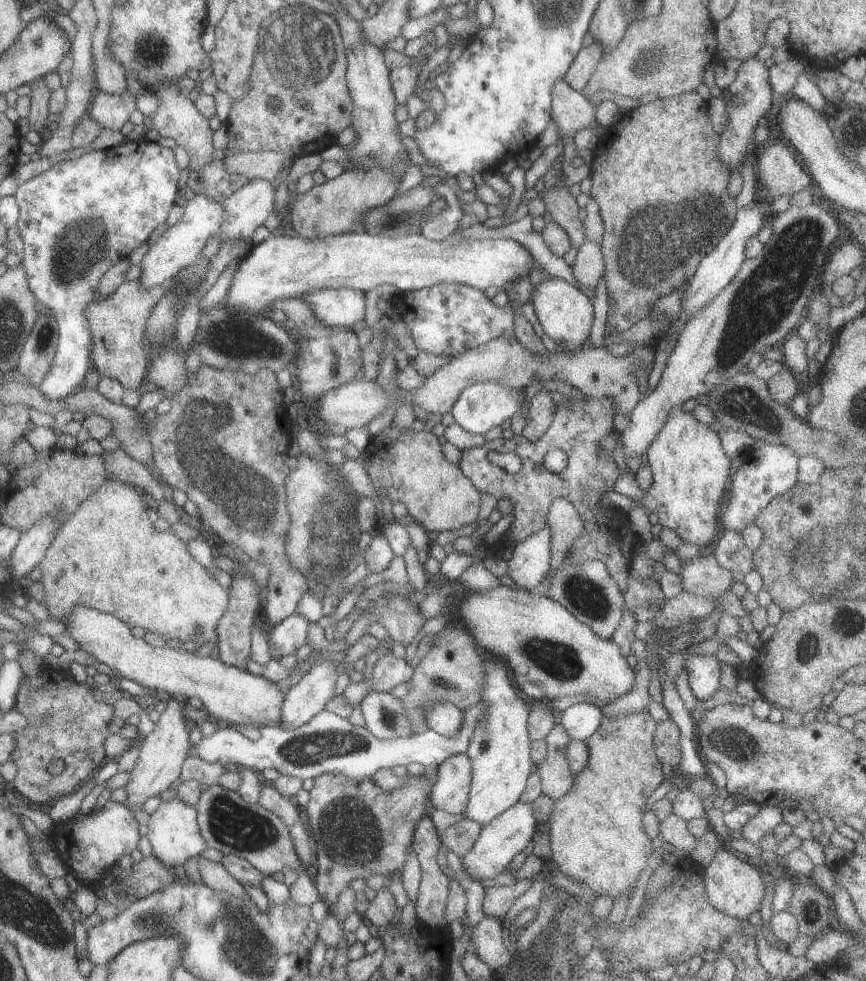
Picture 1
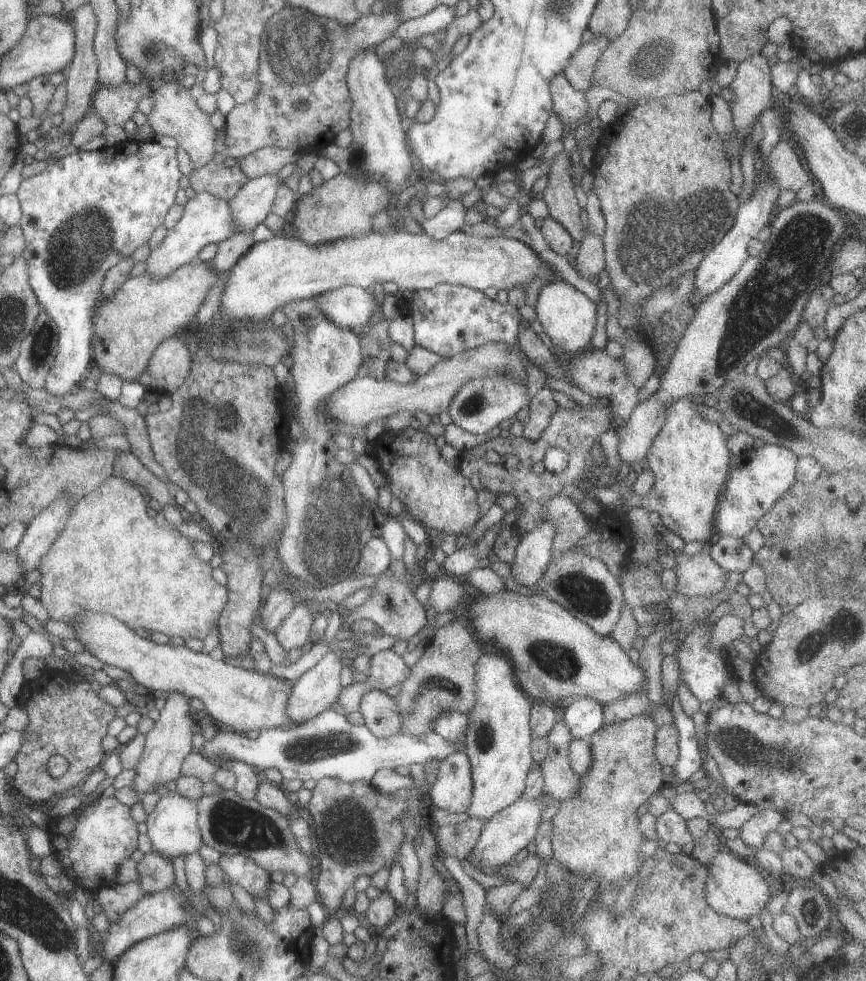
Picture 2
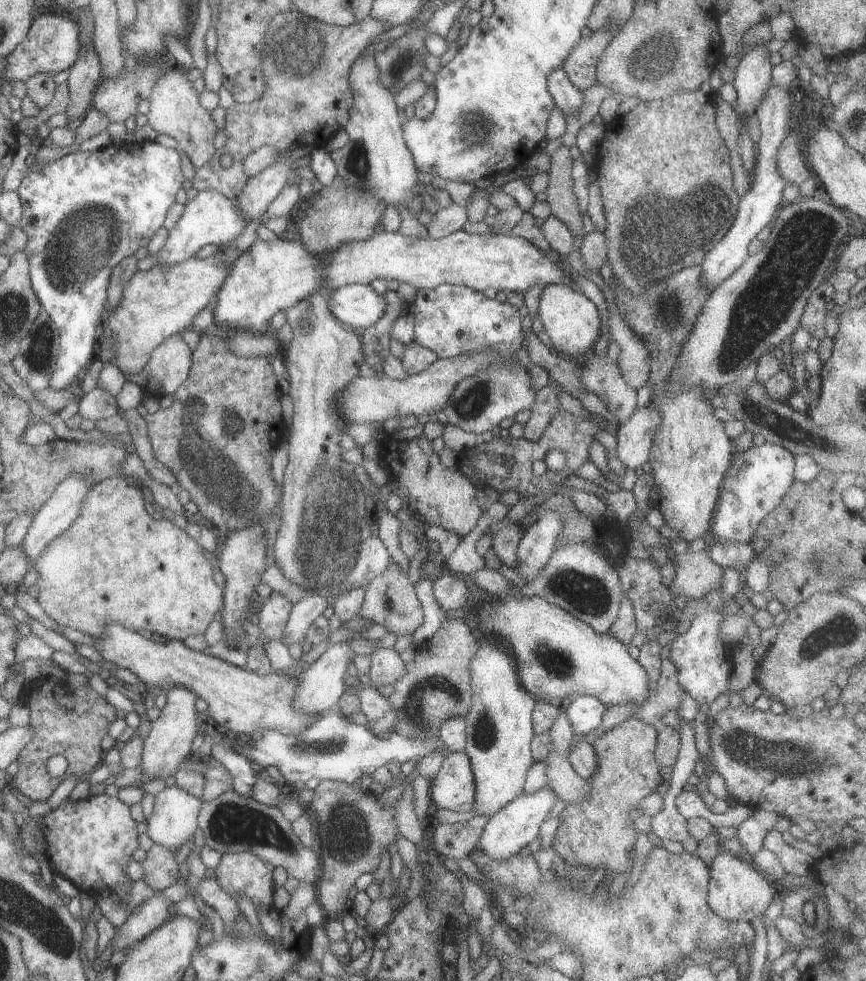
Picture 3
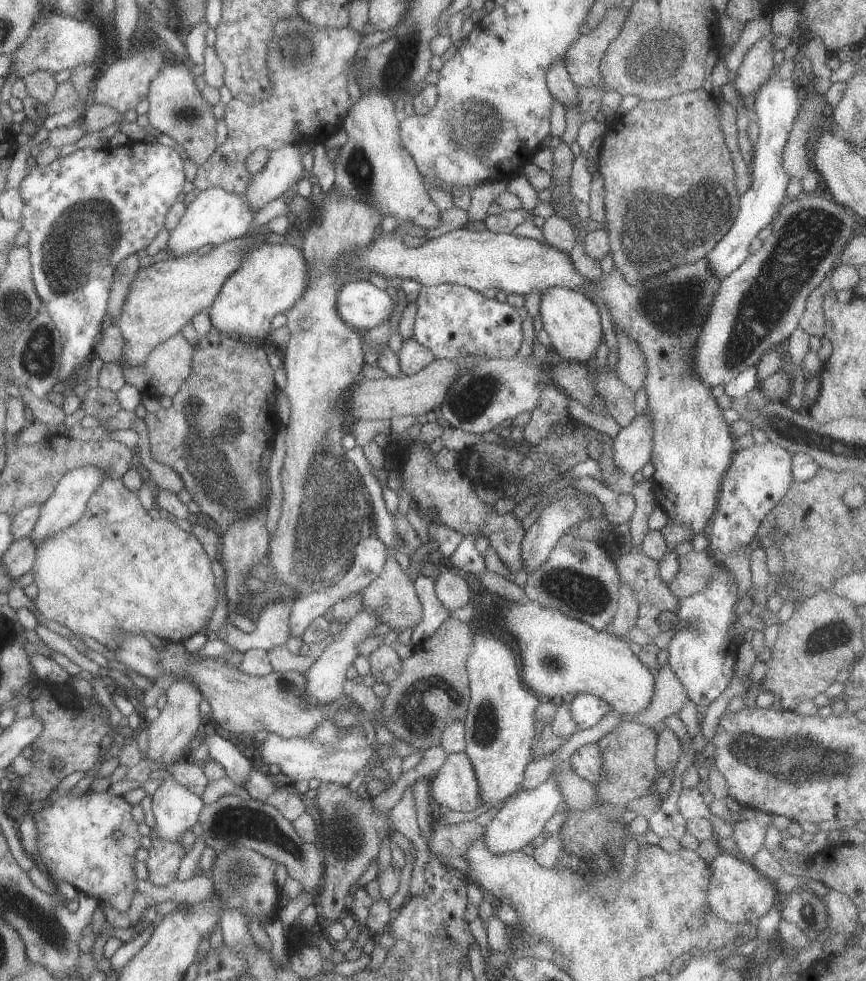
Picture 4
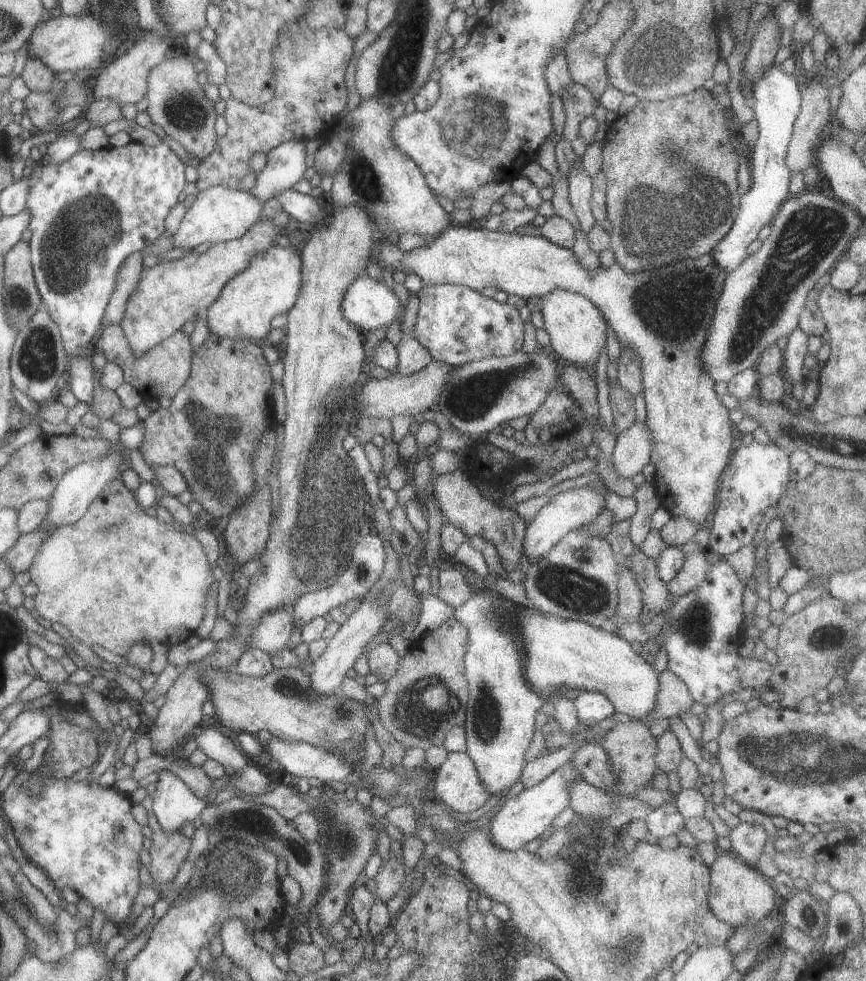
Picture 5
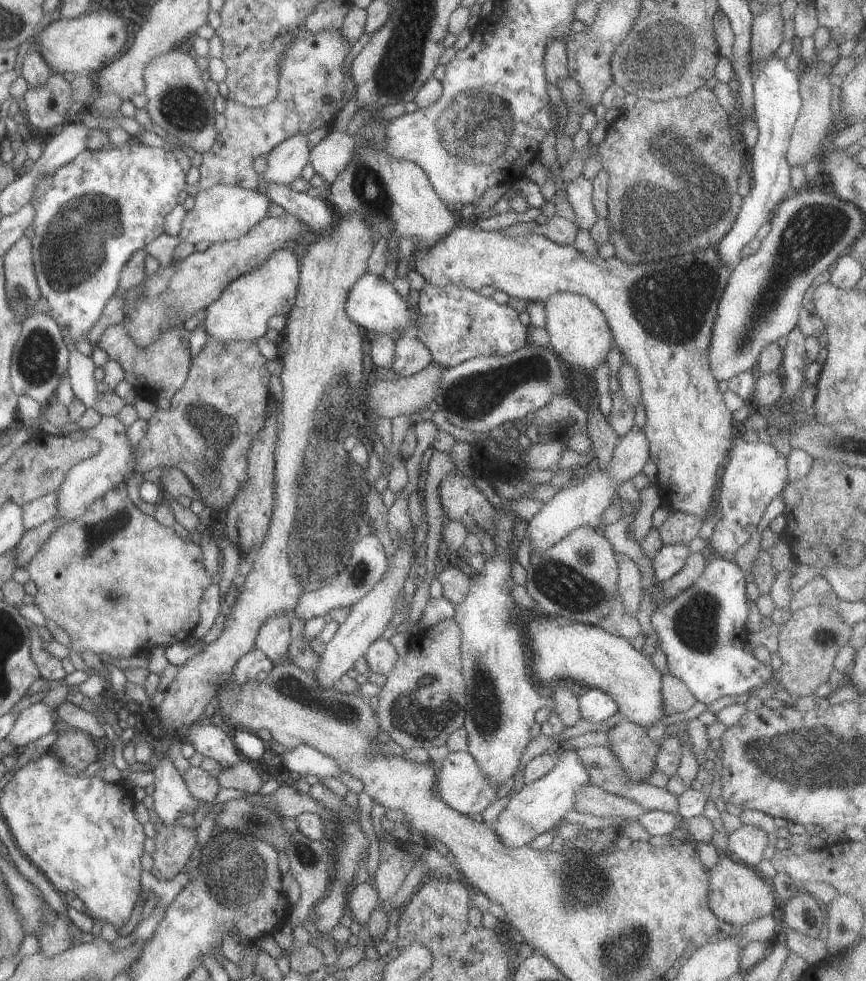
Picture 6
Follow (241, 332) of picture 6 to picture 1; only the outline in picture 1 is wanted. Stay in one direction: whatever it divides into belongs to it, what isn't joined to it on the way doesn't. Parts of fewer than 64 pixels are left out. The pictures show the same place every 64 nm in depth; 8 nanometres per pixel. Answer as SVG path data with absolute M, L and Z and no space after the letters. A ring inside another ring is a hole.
M347 233L323 235L320 237L289 237L287 235L269 235L257 245L251 245L249 252L237 265L223 302L230 307L254 315L268 315L273 308L273 301L299 297L311 289L350 288L366 293L385 284L395 286L398 292L417 290L439 283L457 283L484 291L488 286L503 289L512 284L521 275L527 275L533 269L530 254L523 245L511 239L470 239L455 237L453 234L443 240L432 241L413 233L399 238L385 238L367 233Z

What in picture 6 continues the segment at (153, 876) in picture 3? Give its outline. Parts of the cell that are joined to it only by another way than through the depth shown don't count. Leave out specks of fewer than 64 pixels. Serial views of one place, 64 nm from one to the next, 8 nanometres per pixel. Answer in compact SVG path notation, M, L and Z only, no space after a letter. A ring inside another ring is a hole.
M153 819L155 835L152 837L154 850L150 853L153 864L150 873L160 881L173 878L184 868L193 855L196 843L195 828L189 829L181 824L166 825Z

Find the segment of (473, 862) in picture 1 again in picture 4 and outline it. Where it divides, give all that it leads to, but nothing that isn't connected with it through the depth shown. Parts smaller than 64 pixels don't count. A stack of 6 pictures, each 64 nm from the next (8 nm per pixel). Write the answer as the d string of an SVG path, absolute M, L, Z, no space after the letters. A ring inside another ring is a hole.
M553 776L533 789L521 789L515 796L505 800L495 816L487 823L481 836L483 844L491 854L505 854L520 850L541 834L545 822L557 812L561 803L563 803L563 796L559 794Z

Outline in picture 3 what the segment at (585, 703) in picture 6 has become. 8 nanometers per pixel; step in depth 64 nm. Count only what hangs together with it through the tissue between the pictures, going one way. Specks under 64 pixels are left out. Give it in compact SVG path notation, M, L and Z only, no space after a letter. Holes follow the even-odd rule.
M576 695L568 705L562 706L574 735L586 735L596 729L607 708L597 698L589 695Z

